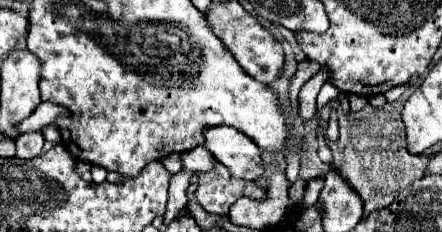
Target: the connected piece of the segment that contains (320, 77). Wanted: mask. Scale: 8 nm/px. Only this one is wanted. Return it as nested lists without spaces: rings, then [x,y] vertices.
[[[320,69],[310,81],[304,83],[300,91],[300,115],[304,121],[312,119],[312,115],[316,113],[316,95],[324,83],[326,83],[326,69]]]

